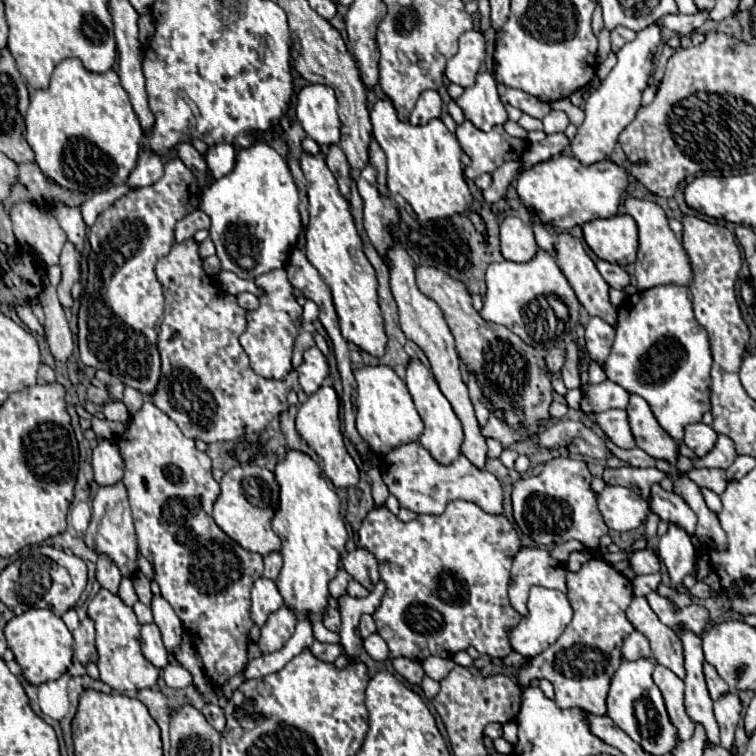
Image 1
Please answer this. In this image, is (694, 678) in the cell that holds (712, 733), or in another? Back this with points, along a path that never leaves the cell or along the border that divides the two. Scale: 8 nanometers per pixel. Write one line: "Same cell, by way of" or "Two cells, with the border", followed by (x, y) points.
Same cell, by way of (706, 705)

